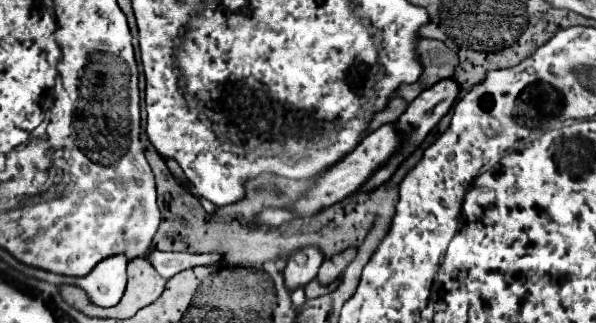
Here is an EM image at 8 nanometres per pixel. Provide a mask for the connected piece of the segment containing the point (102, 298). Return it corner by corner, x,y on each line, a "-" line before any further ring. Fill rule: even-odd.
116,254
114,258
104,258
104,262
98,262
90,274
84,278
72,278
54,274
48,270
32,268
28,266
26,276
34,276
40,280
46,280
50,284
62,286
62,284
74,284
88,292
88,298
98,306
114,306
120,302
124,288
126,288
126,258
124,254

